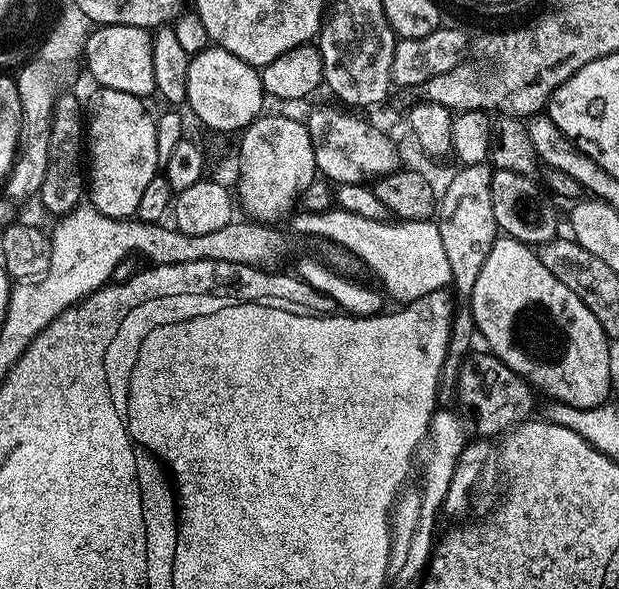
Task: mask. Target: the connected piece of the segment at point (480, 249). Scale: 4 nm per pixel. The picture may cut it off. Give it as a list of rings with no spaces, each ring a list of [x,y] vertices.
[[[489,163],[461,167],[449,182],[438,202],[438,218],[442,246],[450,263],[453,287],[468,294],[476,284],[484,260],[498,238],[499,227],[492,211],[491,178],[494,170]]]

